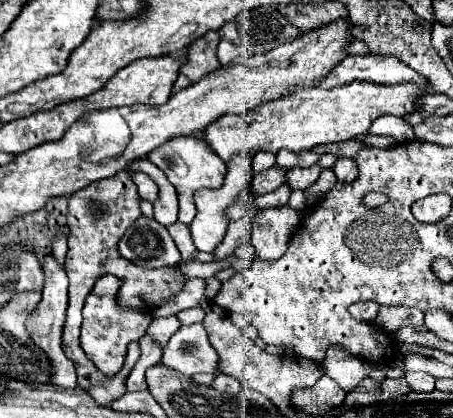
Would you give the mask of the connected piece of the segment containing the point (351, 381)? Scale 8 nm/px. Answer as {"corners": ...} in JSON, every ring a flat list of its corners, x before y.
{"corners":[[329,350,323,368,325,374,333,378,339,384,339,388,345,392,355,390,361,384,361,380,371,376,373,370,369,362,357,360,355,356,347,356,347,352,343,350]]}

